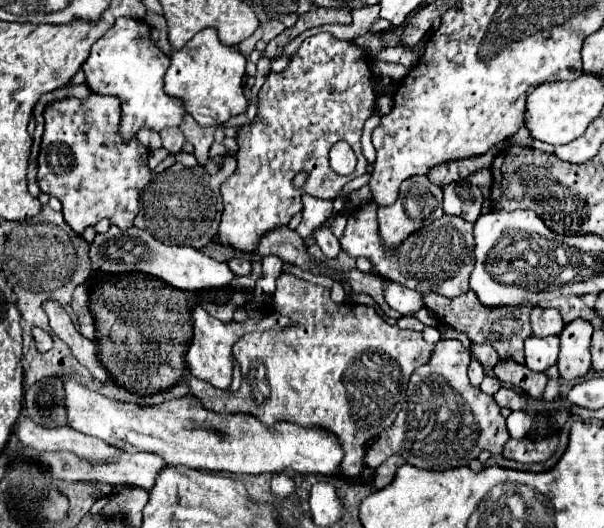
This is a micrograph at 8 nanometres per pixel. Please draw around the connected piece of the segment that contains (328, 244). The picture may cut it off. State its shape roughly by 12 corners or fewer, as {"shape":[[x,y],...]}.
{"shape":[[329,226],[317,228],[313,238],[327,258],[341,252],[339,240]]}

